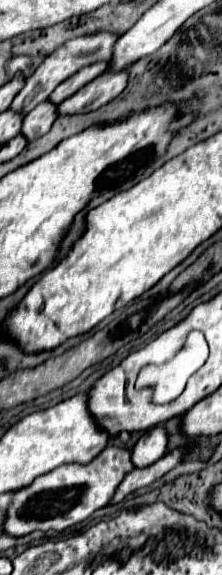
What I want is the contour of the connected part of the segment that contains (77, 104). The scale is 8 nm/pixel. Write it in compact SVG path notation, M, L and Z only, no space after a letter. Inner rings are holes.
M104 72L104 76L98 76L96 80L86 84L80 92L64 100L58 106L58 114L70 116L96 110L102 104L108 104L112 98L116 98L126 88L126 80L128 72Z

